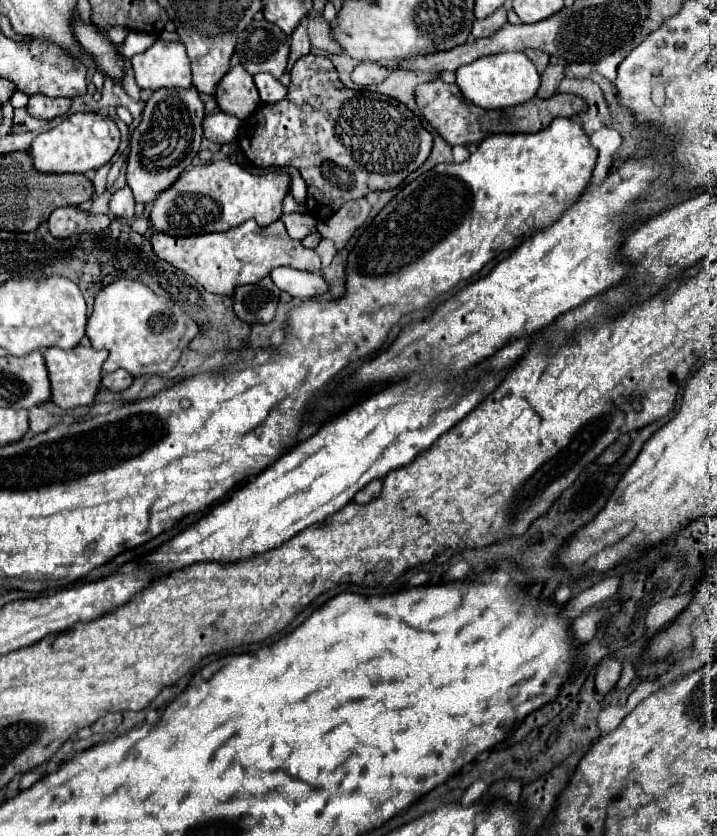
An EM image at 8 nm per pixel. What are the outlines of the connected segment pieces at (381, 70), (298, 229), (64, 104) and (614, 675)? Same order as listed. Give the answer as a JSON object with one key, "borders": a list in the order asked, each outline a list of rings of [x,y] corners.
{"borders":[[[[362,61],[350,75],[350,79],[356,85],[372,85],[372,83],[382,83],[388,77],[390,69],[386,69],[380,63],[370,63],[370,61]]],[[[292,213],[292,215],[282,215],[282,223],[288,229],[288,235],[292,239],[304,239],[312,233],[316,233],[316,221],[308,213]]],[[[32,95],[30,97],[30,101],[28,101],[28,111],[30,111],[30,115],[34,115],[34,117],[38,117],[38,119],[54,119],[54,117],[58,117],[58,115],[64,115],[64,113],[68,113],[68,109],[70,109],[70,103],[72,103],[72,99],[68,99],[68,97],[58,97],[58,99],[50,99],[50,97],[46,97],[46,95]]],[[[612,657],[602,659],[596,671],[596,691],[600,693],[612,691],[620,679],[620,669],[622,669],[622,663],[618,659],[612,659]]]]}

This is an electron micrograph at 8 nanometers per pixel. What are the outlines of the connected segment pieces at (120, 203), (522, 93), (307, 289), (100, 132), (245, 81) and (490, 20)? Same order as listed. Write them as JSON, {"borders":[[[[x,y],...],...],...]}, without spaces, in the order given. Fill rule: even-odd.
{"borders":[[[[122,187],[112,195],[110,211],[116,217],[124,217],[124,219],[132,219],[134,217],[134,197],[132,197],[132,191],[128,187]]],[[[506,51],[490,57],[480,57],[468,65],[462,65],[456,71],[456,85],[460,87],[464,99],[468,99],[470,103],[482,109],[498,109],[530,101],[540,87],[540,75],[534,63],[524,53]]],[[[276,267],[276,269],[272,269],[270,277],[280,291],[286,291],[298,299],[316,297],[316,295],[322,295],[328,291],[328,283],[320,273],[298,271],[292,267]]],[[[84,111],[74,113],[56,127],[52,127],[50,131],[40,133],[30,147],[30,155],[34,167],[42,173],[86,173],[106,165],[118,151],[118,145],[120,145],[120,131],[114,119],[104,117],[100,113]]],[[[242,65],[232,67],[224,75],[214,97],[224,113],[230,113],[238,119],[246,119],[260,105],[260,95],[252,81],[252,75],[246,73]]],[[[500,7],[500,9],[496,9],[490,17],[482,19],[482,21],[478,21],[478,19],[474,21],[474,25],[472,25],[472,37],[474,37],[474,39],[490,37],[490,35],[494,35],[504,23],[506,23],[506,9]]]]}

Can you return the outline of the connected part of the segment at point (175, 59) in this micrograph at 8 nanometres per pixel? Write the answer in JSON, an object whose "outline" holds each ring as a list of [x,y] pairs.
{"outline":[[[158,39],[144,53],[134,55],[132,69],[136,75],[136,83],[142,89],[162,89],[162,87],[190,87],[190,59],[186,55],[186,47],[176,43],[166,43]]]}

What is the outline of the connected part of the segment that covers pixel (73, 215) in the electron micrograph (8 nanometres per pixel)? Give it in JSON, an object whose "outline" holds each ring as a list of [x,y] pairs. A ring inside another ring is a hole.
{"outline":[[[60,207],[56,209],[50,219],[48,219],[48,229],[54,237],[58,239],[68,239],[70,235],[80,235],[80,233],[102,233],[108,229],[112,221],[112,215],[94,215],[86,213],[78,207]]]}

